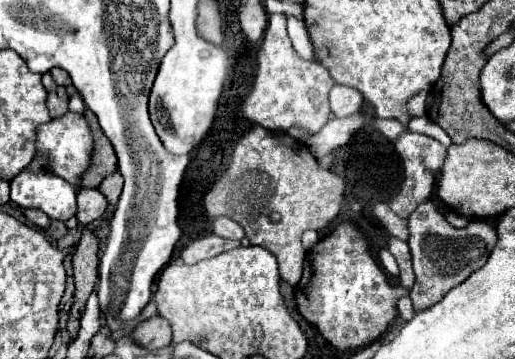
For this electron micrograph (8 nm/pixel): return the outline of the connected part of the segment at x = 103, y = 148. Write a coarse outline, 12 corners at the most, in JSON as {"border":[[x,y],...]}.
{"border":[[85,117],[93,133],[93,155],[77,189],[99,189],[117,171],[117,155],[103,135],[97,117]]}

